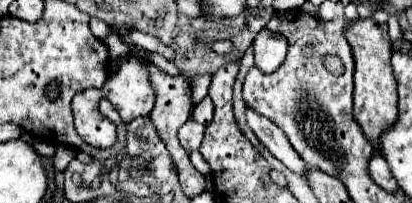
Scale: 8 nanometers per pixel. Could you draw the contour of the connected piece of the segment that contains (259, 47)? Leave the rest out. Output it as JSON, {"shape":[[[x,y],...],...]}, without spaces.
{"shape":[[[262,30],[258,32],[258,36],[254,38],[254,66],[264,72],[264,74],[272,74],[274,70],[280,68],[280,64],[284,62],[286,58],[286,38],[280,36],[280,34],[272,34],[270,30]]]}

